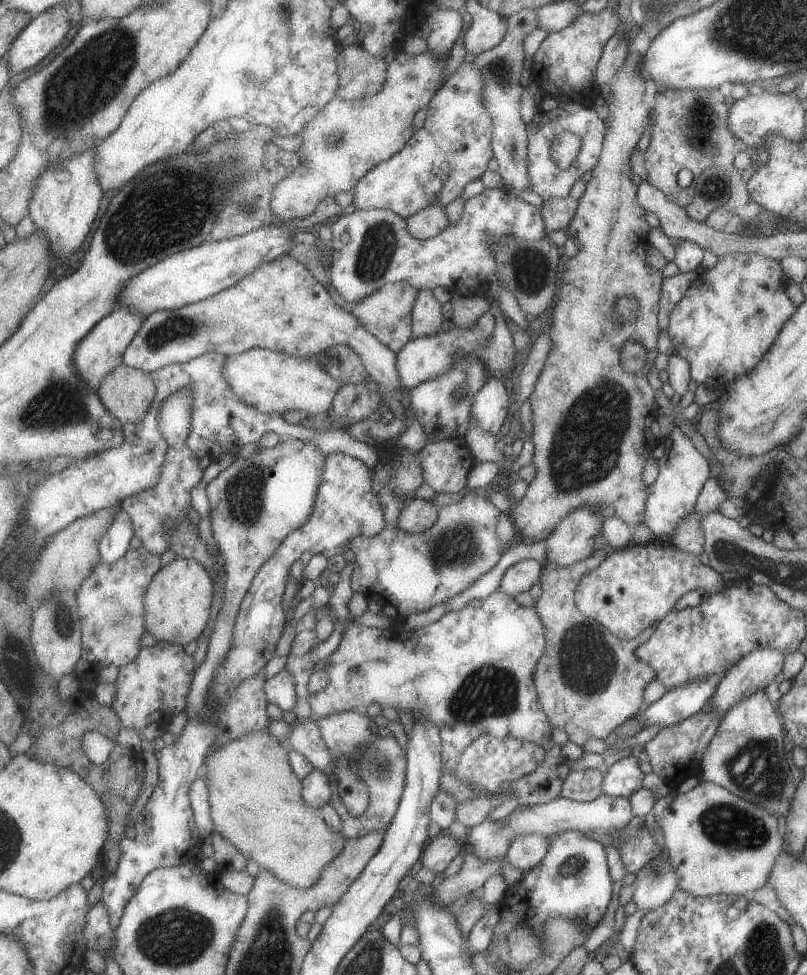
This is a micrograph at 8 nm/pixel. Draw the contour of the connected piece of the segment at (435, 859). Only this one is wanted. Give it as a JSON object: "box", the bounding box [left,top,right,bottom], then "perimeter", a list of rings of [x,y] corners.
{"box":[422,832,463,875],"perimeter":[[[446,832],[440,833],[427,847],[422,858],[423,866],[441,875],[449,864],[462,854],[463,840],[455,840]]]}

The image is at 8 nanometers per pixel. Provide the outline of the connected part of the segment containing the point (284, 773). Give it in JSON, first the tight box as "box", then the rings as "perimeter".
{"box":[203,732,347,889],"perimeter":[[[265,732],[247,734],[224,748],[215,747],[206,757],[203,776],[210,791],[212,818],[216,831],[222,833],[241,853],[260,868],[268,869],[295,889],[315,887],[324,870],[344,852],[347,838],[332,828],[303,797],[303,782],[291,767],[288,746]]]}

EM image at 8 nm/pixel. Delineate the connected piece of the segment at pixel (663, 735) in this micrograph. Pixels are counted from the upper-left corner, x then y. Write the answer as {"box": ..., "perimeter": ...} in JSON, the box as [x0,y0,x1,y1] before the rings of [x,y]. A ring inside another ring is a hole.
{"box":[638,707,719,789],"perimeter":[[[706,707],[675,725],[661,727],[659,732],[649,742],[641,746],[638,751],[651,765],[652,773],[659,777],[666,786],[674,789],[687,777],[699,777],[703,752],[711,738],[716,734],[719,724],[718,714]]]}

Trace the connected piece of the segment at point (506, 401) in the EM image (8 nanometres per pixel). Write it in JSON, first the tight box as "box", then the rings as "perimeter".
{"box":[472,378,513,438],"perimeter":[[[489,378],[485,387],[474,395],[472,418],[483,431],[491,433],[494,438],[499,437],[509,414],[509,406],[513,402],[512,397],[504,378]]]}

